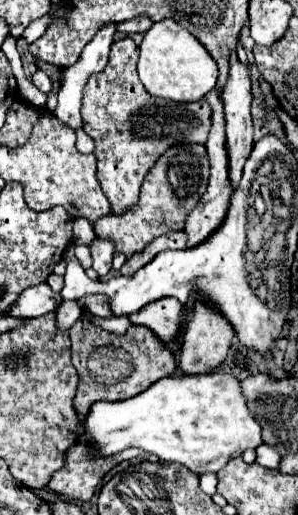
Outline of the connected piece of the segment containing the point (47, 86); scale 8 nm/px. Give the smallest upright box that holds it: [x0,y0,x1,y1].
[33,71,53,93]

